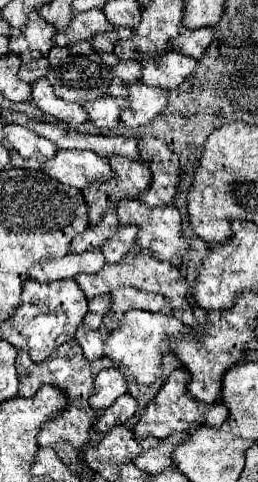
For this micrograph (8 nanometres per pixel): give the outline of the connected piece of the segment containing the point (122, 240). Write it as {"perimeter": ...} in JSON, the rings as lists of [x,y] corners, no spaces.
{"perimeter":[[[122,225],[120,231],[102,245],[102,253],[106,261],[118,263],[126,253],[130,253],[132,247],[136,245],[136,233],[138,233],[136,225]]]}

